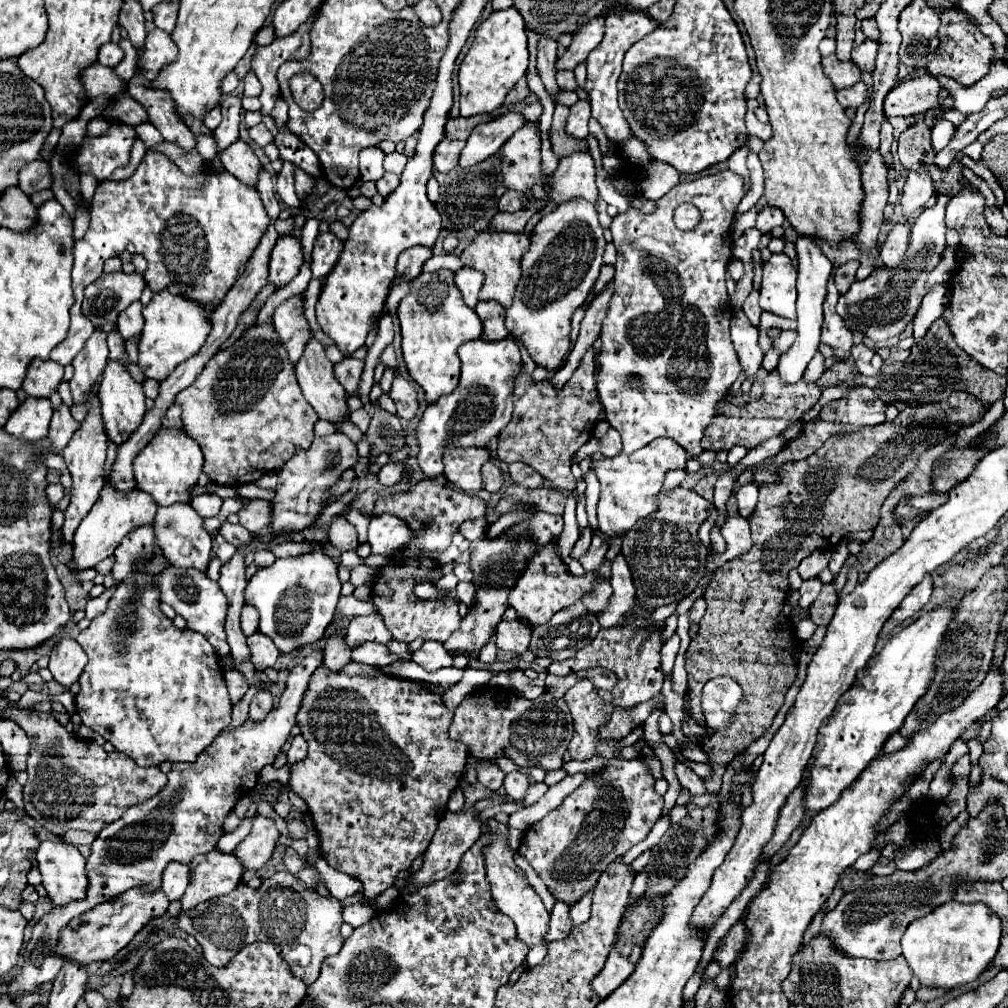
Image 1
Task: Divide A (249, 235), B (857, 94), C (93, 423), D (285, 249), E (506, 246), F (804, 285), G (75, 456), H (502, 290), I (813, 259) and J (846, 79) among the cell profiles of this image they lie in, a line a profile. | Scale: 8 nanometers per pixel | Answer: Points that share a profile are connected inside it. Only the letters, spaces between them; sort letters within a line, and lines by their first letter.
A
B
C G
D
E H
F I
J

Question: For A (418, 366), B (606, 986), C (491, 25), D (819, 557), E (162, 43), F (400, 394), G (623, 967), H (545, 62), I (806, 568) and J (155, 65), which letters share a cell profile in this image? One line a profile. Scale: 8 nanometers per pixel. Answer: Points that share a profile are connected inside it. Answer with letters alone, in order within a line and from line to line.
A
B G
C
D I
E J
F
H

